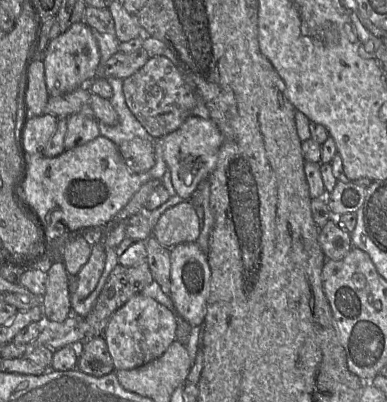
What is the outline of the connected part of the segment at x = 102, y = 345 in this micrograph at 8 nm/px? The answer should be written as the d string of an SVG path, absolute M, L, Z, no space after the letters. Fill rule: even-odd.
M102 336L86 339L76 346L78 352L77 368L88 375L102 377L115 370L112 357Z

